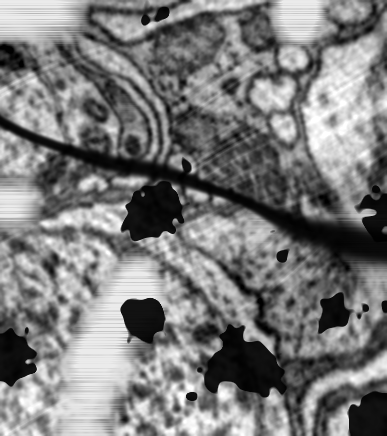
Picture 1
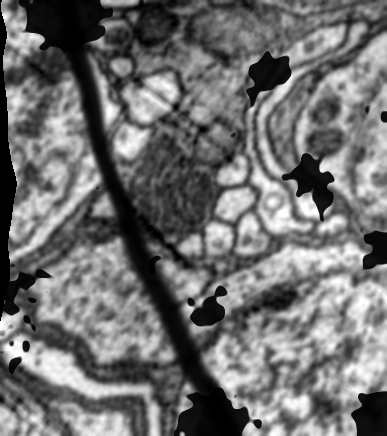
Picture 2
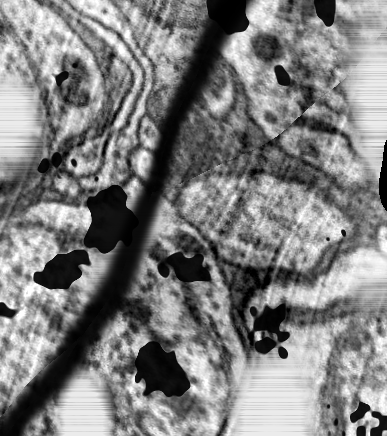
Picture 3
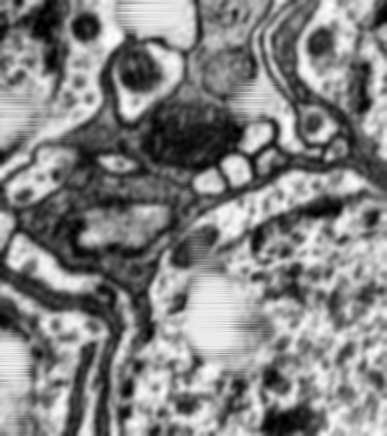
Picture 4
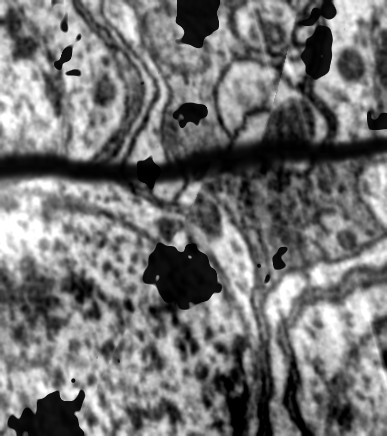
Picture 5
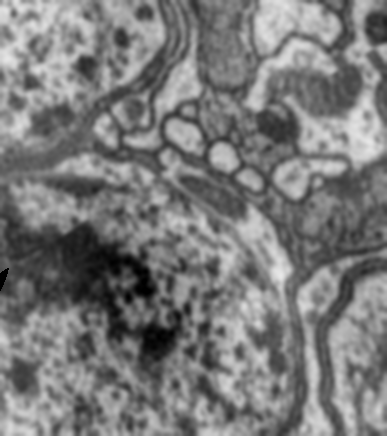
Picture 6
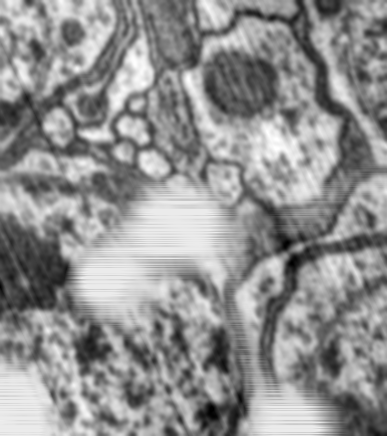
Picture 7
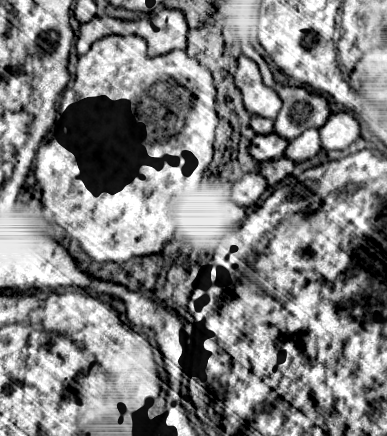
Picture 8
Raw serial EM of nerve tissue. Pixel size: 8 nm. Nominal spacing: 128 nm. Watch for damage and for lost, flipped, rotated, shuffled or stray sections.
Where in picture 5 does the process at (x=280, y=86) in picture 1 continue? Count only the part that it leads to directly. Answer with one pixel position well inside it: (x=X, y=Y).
(x=249, y=86)

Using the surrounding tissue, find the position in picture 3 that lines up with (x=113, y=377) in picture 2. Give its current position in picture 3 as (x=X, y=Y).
(x=297, y=302)

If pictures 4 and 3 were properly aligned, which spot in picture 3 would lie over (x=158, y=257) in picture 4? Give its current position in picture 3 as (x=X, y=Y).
(x=213, y=245)

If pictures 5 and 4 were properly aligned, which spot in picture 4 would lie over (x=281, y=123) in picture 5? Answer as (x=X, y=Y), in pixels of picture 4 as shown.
(x=153, y=75)

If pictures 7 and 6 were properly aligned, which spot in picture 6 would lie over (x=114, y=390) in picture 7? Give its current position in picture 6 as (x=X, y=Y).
(x=164, y=387)

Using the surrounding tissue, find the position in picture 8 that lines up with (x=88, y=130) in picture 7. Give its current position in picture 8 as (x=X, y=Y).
(x=304, y=135)

